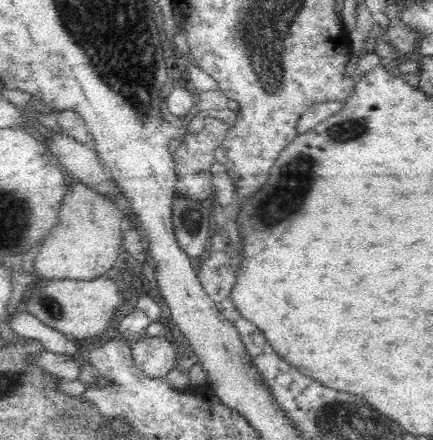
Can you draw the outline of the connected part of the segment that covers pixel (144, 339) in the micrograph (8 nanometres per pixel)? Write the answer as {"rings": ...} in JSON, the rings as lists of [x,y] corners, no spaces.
{"rings":[[[145,334],[131,347],[136,367],[149,378],[164,378],[175,369],[176,347],[173,340]]]}

